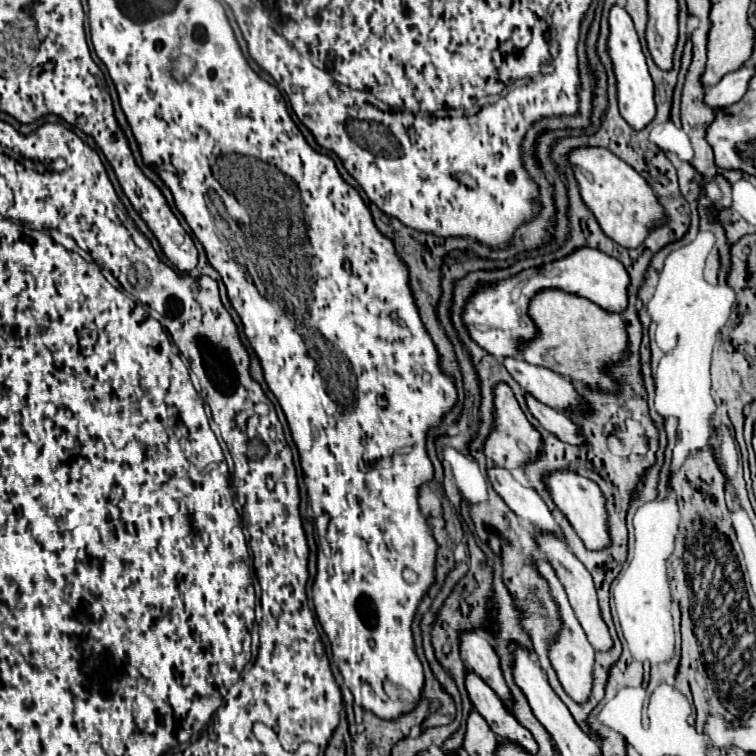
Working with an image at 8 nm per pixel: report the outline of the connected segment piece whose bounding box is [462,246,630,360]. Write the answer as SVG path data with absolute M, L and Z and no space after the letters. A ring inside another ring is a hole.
M578 248L564 258L552 260L540 268L526 268L518 274L498 280L492 284L480 284L476 292L464 304L464 326L470 338L482 346L486 352L502 360L504 356L518 356L518 340L530 340L536 334L532 320L528 320L528 300L540 288L560 288L566 292L574 292L584 296L610 312L622 312L628 304L628 274L626 268L612 256L596 250L596 248Z

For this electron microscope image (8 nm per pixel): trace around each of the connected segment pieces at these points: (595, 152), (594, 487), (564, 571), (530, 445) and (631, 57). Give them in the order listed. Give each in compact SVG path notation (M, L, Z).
M580 146L568 152L568 160L574 168L574 178L578 182L582 202L598 220L602 232L616 244L638 248L648 236L650 228L664 220L662 208L656 202L656 196L646 180L634 168L614 156L608 148Z
M552 470L544 476L544 484L556 504L556 508L568 518L574 532L582 538L586 548L600 550L608 544L608 522L604 516L604 498L596 482L572 472L572 470Z
M534 532L534 540L536 540L538 550L546 556L546 560L548 560L550 566L554 568L558 580L562 582L562 586L564 586L564 590L566 590L566 596L568 596L568 600L570 600L570 606L572 606L572 610L574 610L578 622L582 624L588 642L590 642L596 650L608 650L608 648L612 648L612 638L610 638L610 634L608 634L608 628L606 628L604 620L600 618L596 588L594 588L594 582L592 582L590 572L584 568L584 564L570 552L570 548L568 548L556 534L552 534L552 532Z
M494 384L494 428L484 440L484 454L500 468L520 468L540 450L540 434L528 424L508 384Z
M614 4L608 12L608 24L610 24L610 34L608 34L608 56L614 66L614 76L616 76L616 98L618 98L618 108L622 118L636 130L642 130L656 114L654 106L654 84L646 66L646 58L642 54L632 18L628 12Z

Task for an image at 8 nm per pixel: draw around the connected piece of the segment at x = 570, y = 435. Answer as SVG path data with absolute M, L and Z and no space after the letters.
M528 392L524 394L524 400L526 400L526 404L528 404L530 414L532 414L548 432L552 432L554 436L558 436L560 440L564 440L564 442L568 442L568 444L570 444L570 442L572 442L572 444L580 444L580 440L582 440L580 432L576 432L576 426L574 426L562 412L550 408L550 406L546 406L546 404L542 404L542 402L536 400L534 396L530 396Z

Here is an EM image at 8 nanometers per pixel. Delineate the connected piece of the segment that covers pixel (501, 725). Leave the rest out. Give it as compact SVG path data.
M466 670L464 682L466 682L466 690L474 708L480 712L480 716L488 722L490 730L498 738L516 740L528 752L538 750L532 734L516 722L516 718L506 710L506 706L496 696L496 692L492 692L492 688L488 688L488 684L480 676L476 676L472 670Z

